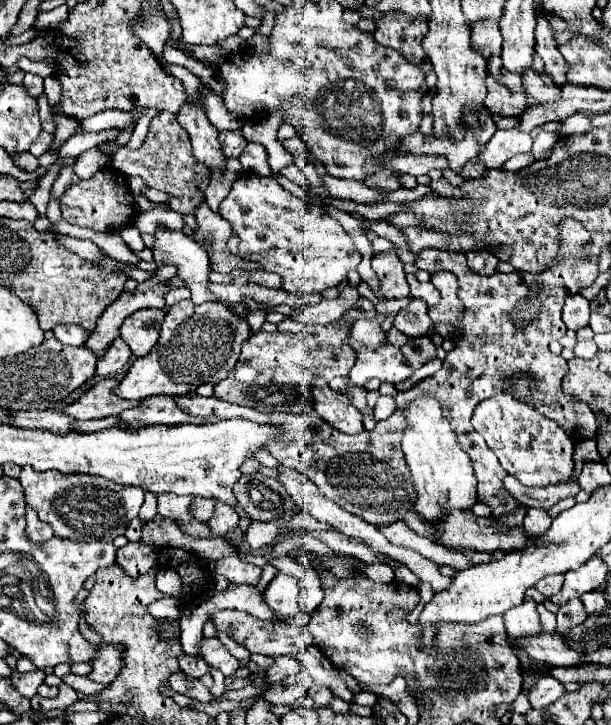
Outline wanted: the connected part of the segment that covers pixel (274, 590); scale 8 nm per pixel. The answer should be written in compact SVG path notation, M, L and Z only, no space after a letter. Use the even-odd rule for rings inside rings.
M279 572L265 590L265 602L279 614L279 620L295 616L299 606L299 582L295 576Z

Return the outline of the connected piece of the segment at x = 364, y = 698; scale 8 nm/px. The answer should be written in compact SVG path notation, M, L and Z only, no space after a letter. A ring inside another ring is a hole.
M367 690L357 692L357 694L355 694L355 698L353 698L353 702L361 704L361 706L369 706L369 708L373 708L373 706L377 704L377 700L379 700L379 696L377 696L377 694L373 694L373 692L367 692Z

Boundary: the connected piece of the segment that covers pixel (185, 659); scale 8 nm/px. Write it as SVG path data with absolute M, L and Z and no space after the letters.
M183 654L179 656L178 663L181 670L193 678L200 678L209 672L207 663L199 656Z

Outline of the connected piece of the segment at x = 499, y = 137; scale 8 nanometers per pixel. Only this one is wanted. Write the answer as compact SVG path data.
M497 130L495 136L487 142L485 150L479 154L481 164L487 168L501 168L515 154L531 152L533 138L519 130Z

